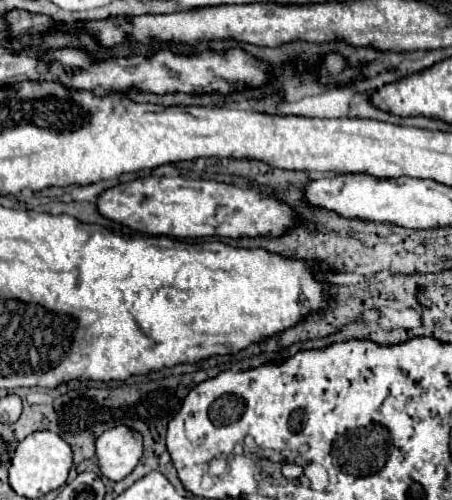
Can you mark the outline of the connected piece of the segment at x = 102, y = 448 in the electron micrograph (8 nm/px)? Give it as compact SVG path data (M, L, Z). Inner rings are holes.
M117 426L103 432L97 438L95 448L101 474L113 482L119 482L133 472L143 456L143 438L127 426Z

